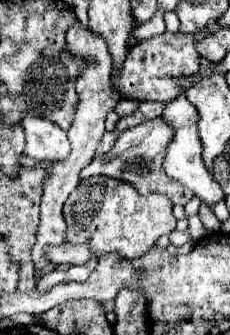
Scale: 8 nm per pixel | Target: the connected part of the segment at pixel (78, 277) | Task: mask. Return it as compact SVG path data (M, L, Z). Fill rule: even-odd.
M92 257L88 263L80 265L80 267L68 267L66 271L66 281L86 281L90 277L90 273L94 271L96 267L96 257Z

